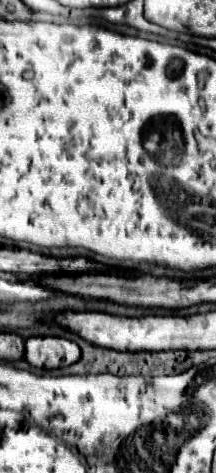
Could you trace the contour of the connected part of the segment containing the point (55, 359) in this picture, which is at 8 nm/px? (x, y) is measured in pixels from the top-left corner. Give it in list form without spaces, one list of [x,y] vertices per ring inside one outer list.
[[[35,336],[25,342],[25,360],[35,368],[61,368],[71,366],[81,356],[81,348],[67,338]]]

